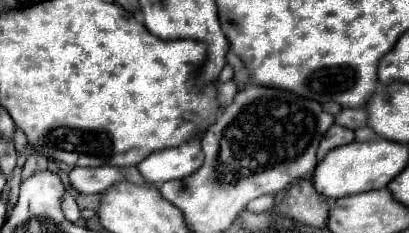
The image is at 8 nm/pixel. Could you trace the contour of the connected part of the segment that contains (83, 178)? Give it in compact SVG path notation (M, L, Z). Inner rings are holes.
M76 167L68 173L68 179L78 193L88 195L106 191L110 185L122 181L124 173L118 167L92 167L92 169Z

